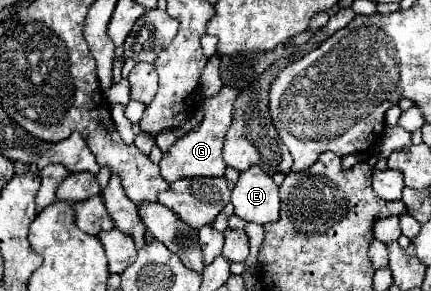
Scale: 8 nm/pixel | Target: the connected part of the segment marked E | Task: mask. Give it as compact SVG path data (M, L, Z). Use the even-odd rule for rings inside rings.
M258 165L240 173L236 187L232 189L234 213L248 223L274 223L280 213L278 185Z

